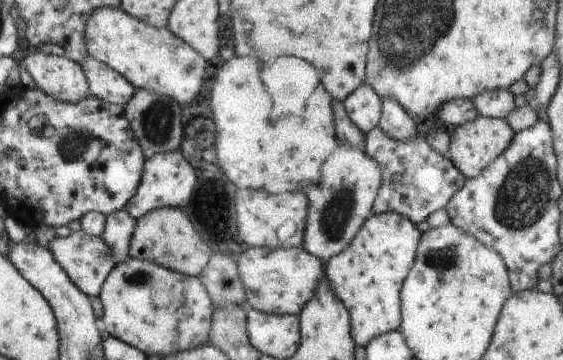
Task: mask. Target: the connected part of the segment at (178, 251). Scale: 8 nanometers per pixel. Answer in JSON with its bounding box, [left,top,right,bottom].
[128,207,212,277]

